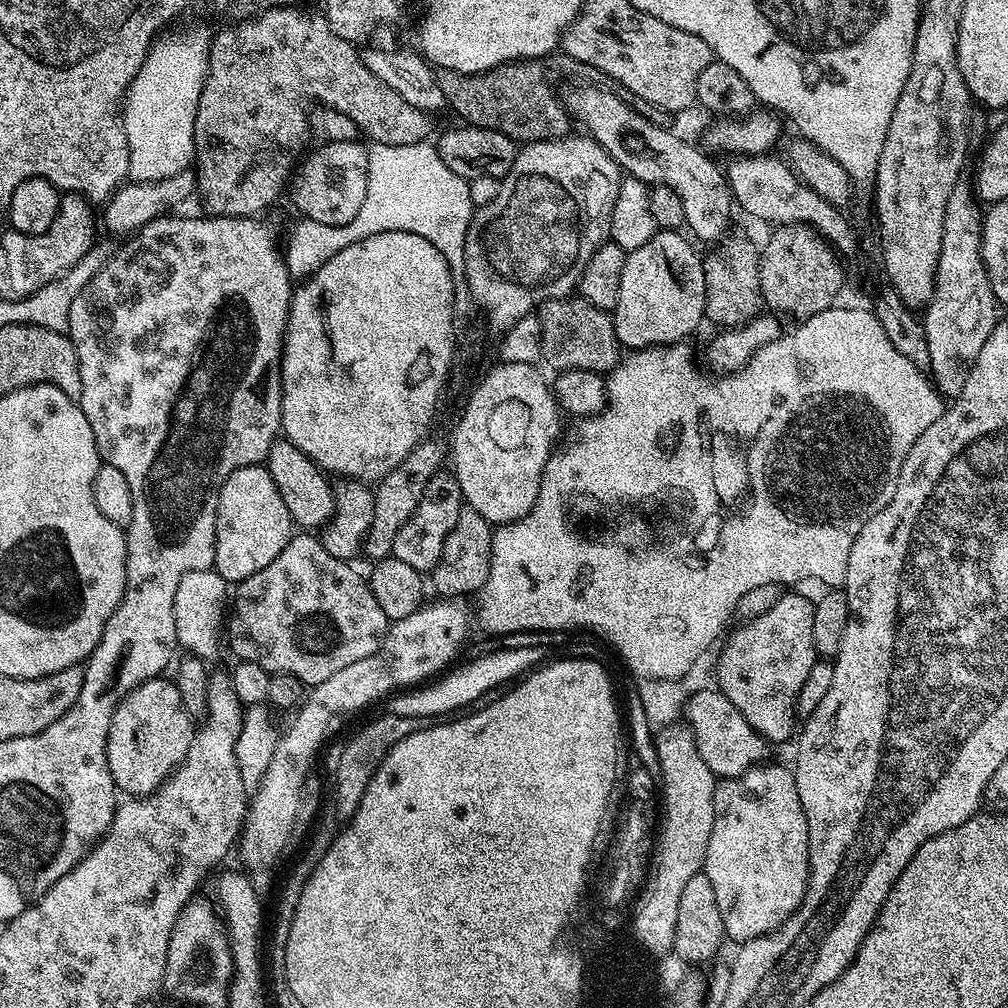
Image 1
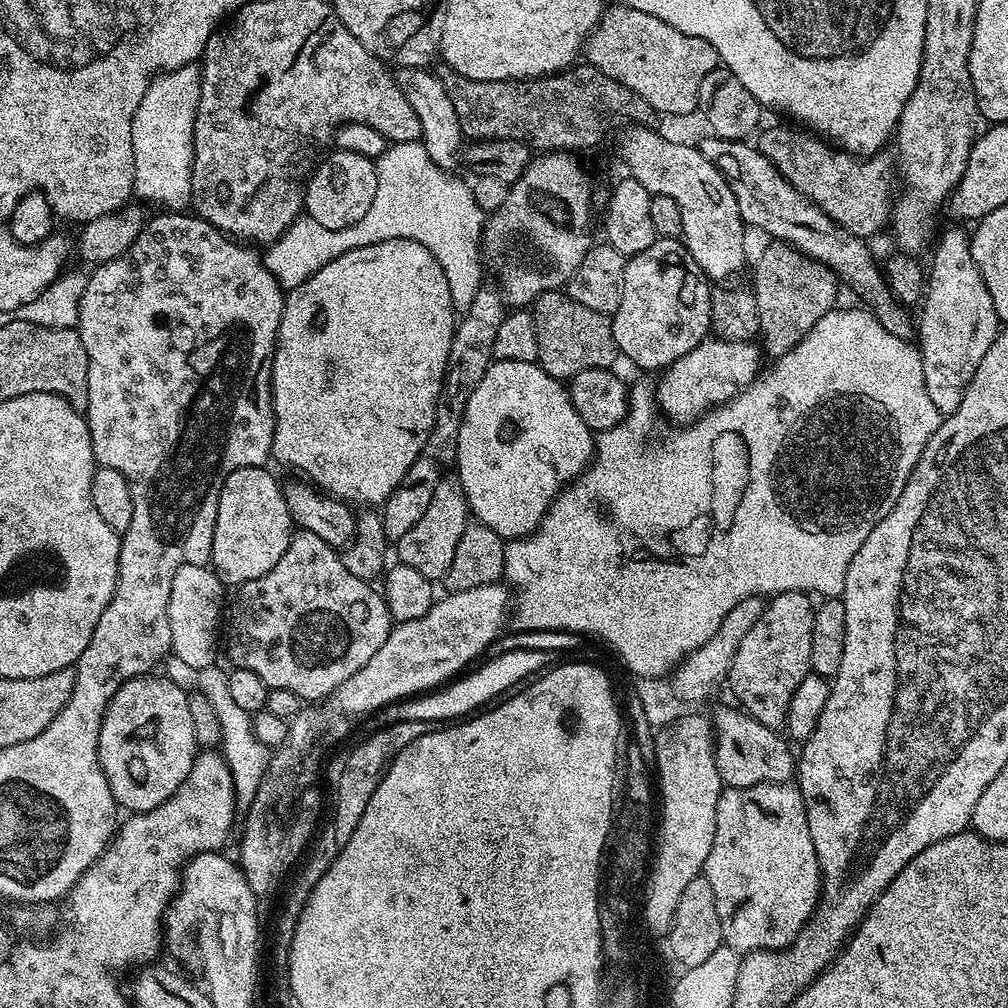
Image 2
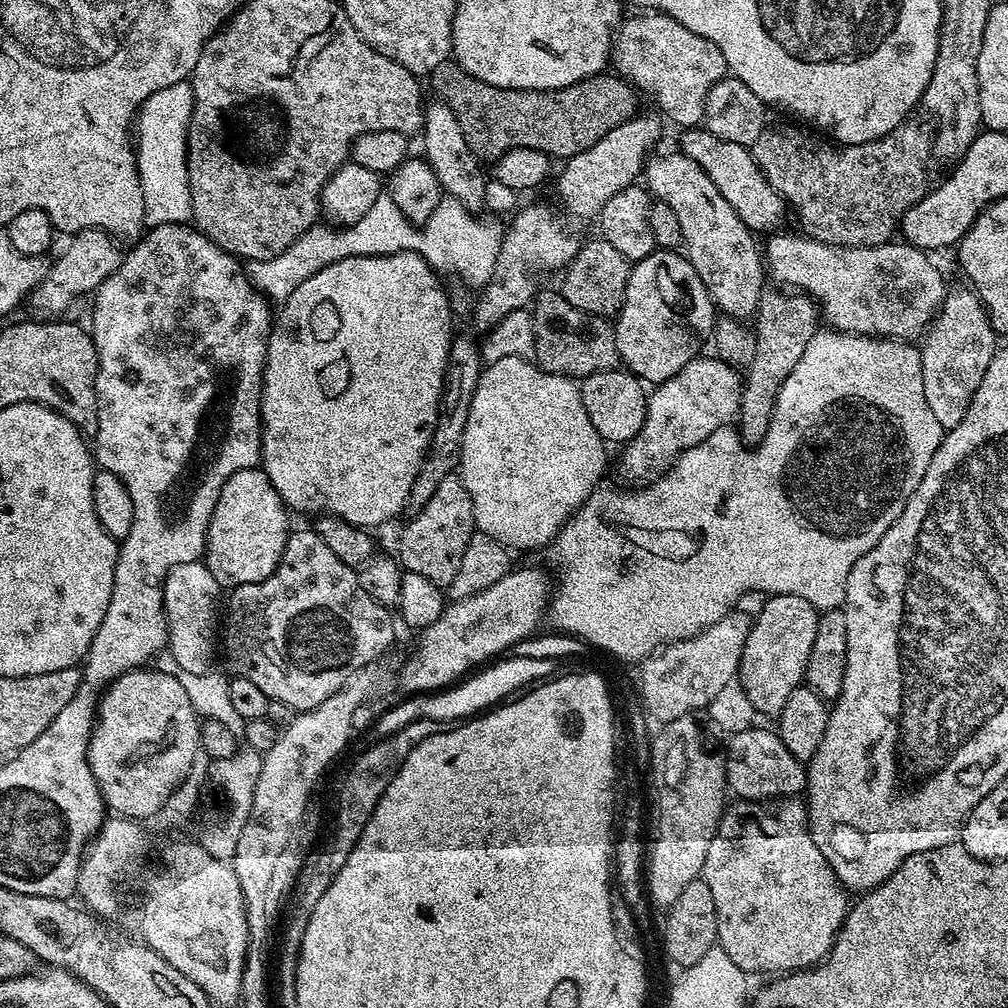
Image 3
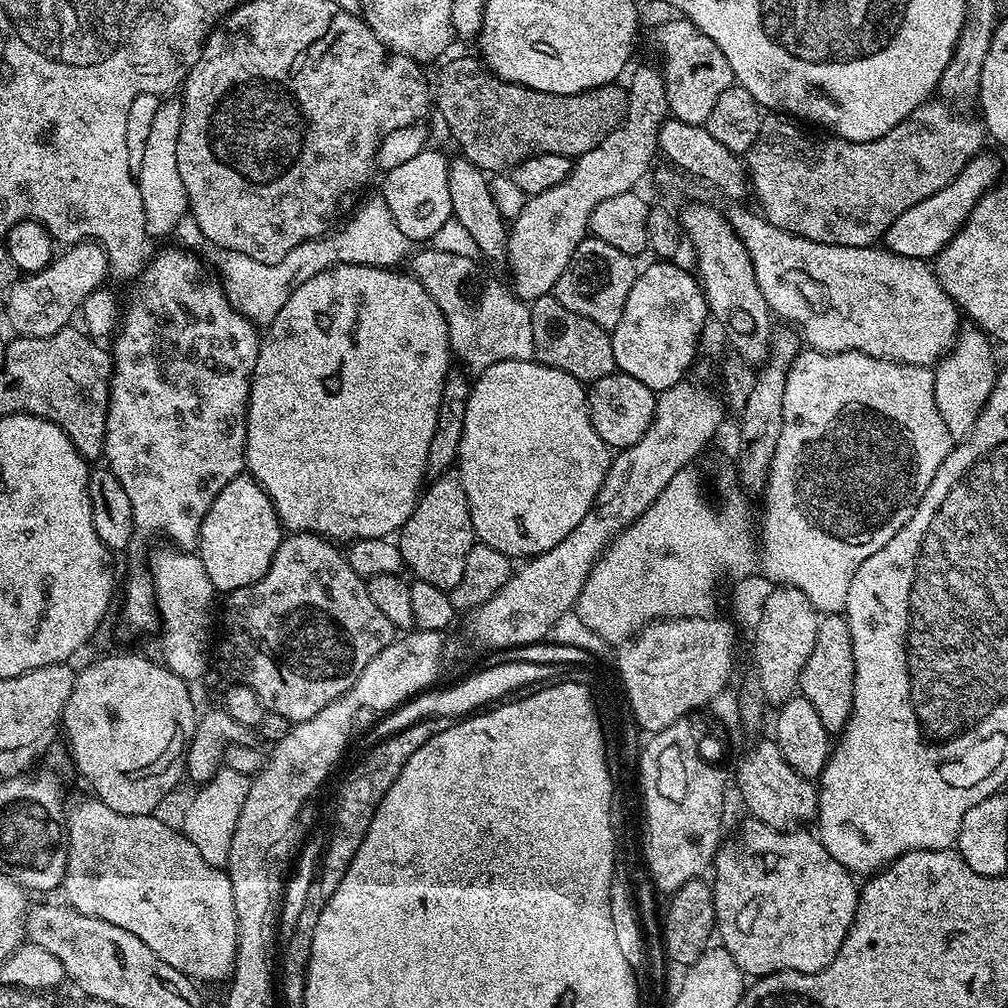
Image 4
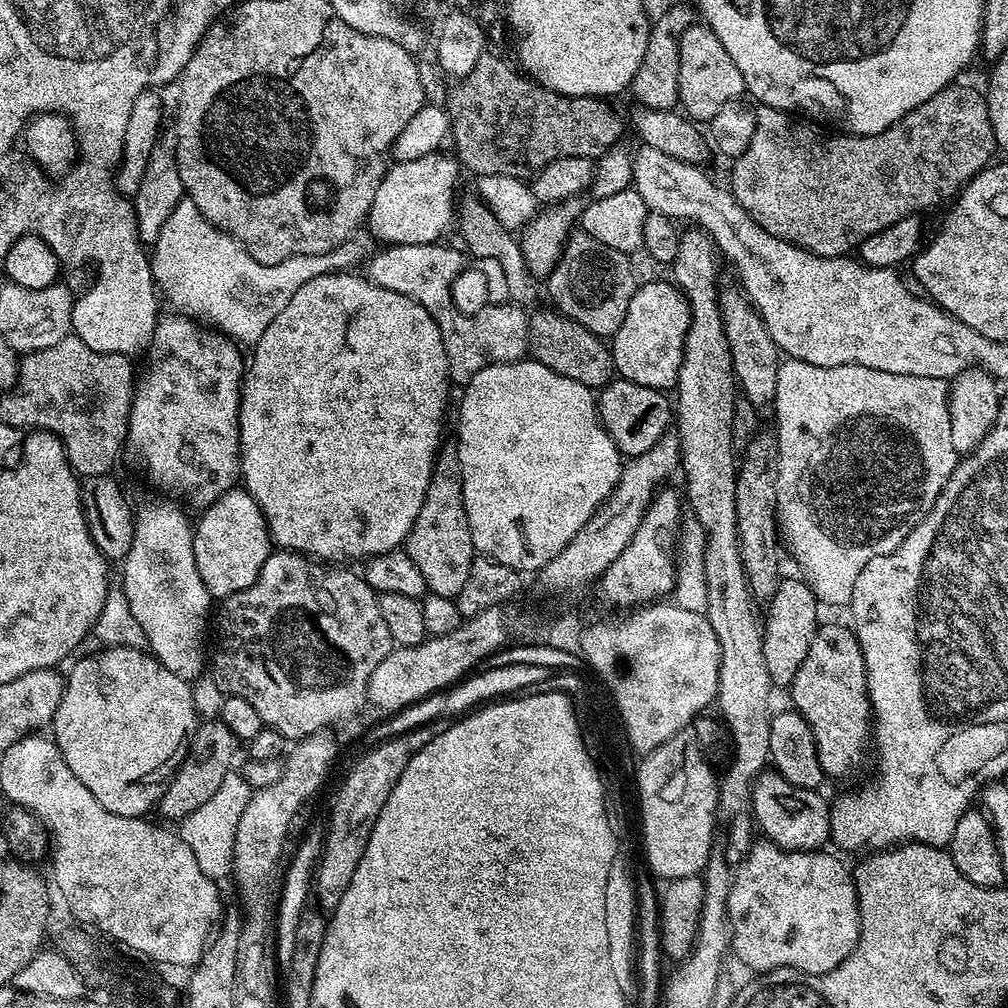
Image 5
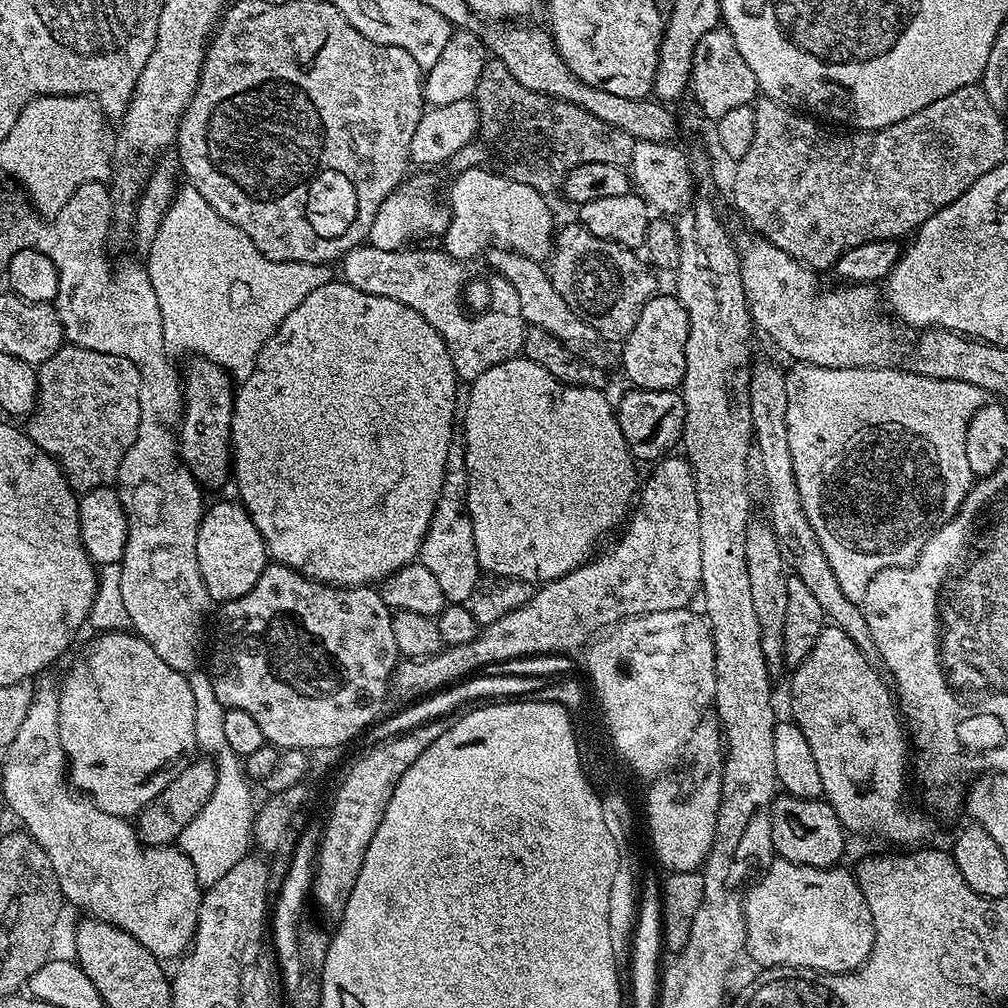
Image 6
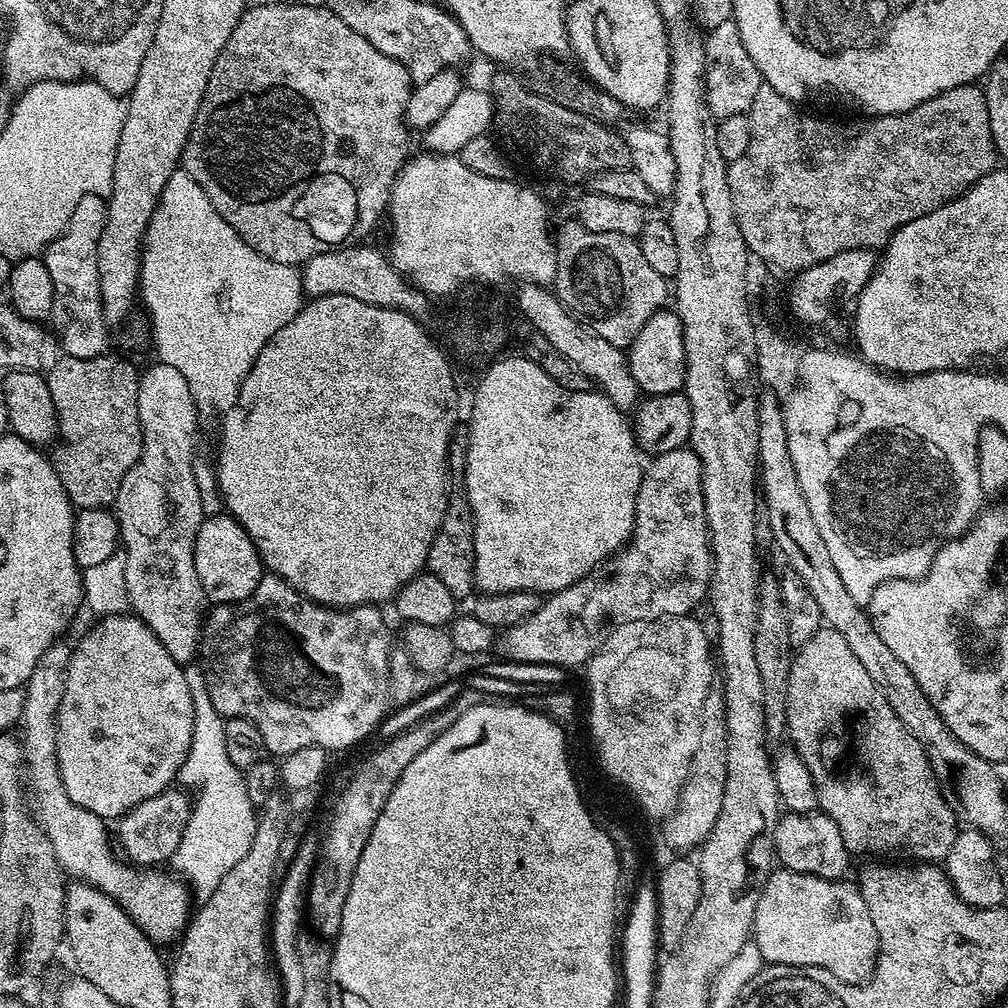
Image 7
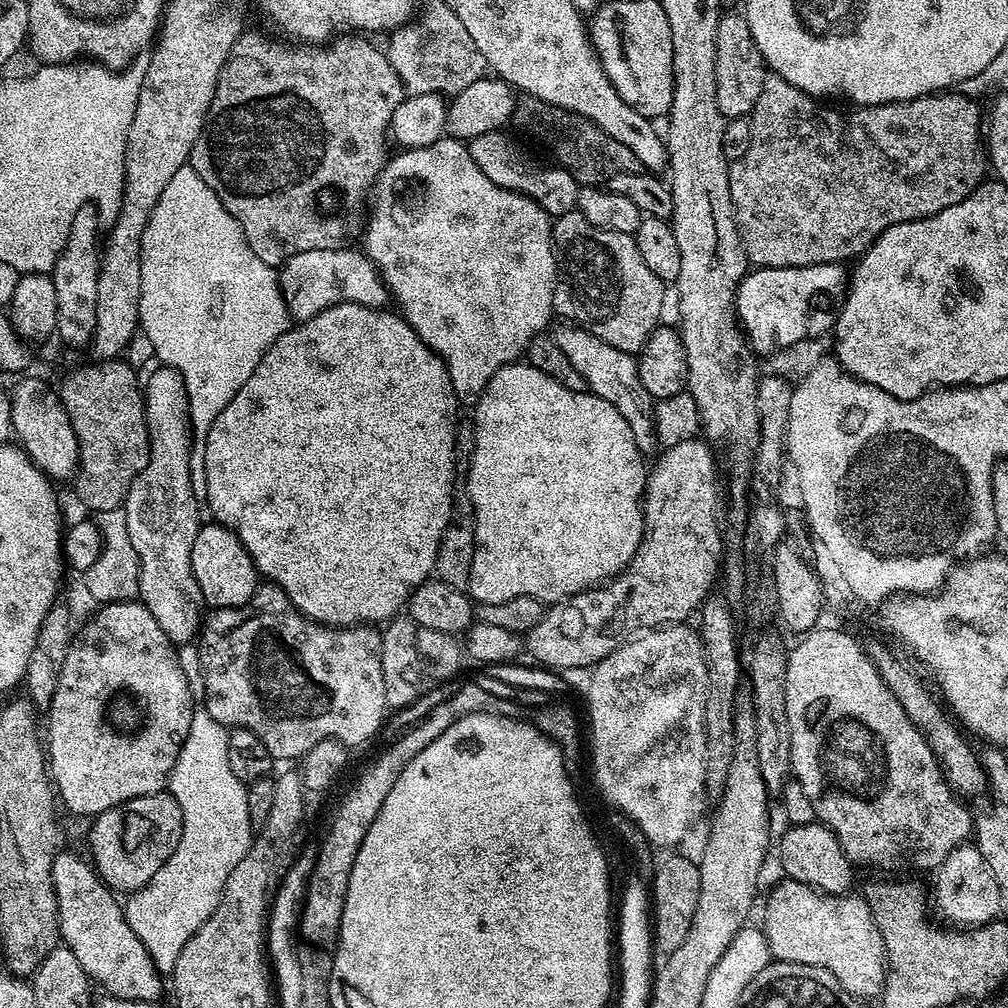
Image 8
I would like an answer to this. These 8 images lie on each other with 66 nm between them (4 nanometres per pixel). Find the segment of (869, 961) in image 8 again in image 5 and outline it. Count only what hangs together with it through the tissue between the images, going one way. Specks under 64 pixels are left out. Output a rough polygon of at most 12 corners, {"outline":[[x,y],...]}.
{"outline":[[760,838],[726,891],[753,973],[834,970],[860,937],[852,868]]}

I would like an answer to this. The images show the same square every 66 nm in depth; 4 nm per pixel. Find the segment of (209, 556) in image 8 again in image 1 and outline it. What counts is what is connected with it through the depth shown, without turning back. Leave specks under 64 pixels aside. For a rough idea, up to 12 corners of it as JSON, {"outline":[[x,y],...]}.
{"outline":[[267,467],[234,470],[218,494],[214,570],[258,574],[294,525]]}

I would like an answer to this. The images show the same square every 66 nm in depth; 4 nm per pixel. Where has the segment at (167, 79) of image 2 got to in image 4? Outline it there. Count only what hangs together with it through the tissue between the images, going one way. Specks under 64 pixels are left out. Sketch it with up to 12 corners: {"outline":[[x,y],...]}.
{"outline":[[184,105],[156,108],[138,183],[149,237],[175,233],[189,215],[178,174]]}

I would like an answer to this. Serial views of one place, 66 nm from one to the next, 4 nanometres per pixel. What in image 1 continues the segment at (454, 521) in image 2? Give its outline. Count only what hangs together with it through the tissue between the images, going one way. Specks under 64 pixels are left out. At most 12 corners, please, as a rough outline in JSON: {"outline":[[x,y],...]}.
{"outline":[[435,472],[394,537],[398,562],[431,573],[465,506],[455,475]]}

